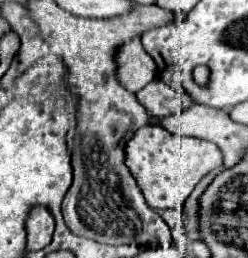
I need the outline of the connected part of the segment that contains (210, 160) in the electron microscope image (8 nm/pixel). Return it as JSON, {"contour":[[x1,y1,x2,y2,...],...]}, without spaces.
{"contour":[[142,126,126,142,124,164,152,208,170,208,184,206,198,180,222,164,222,156,212,142,176,136,162,126]]}

